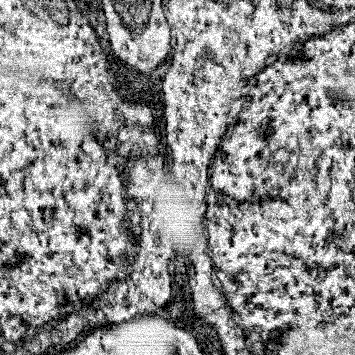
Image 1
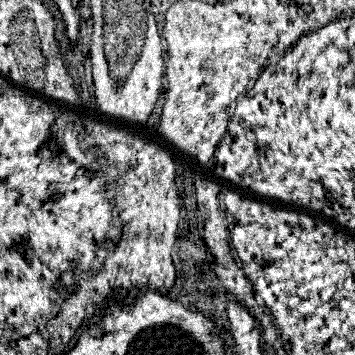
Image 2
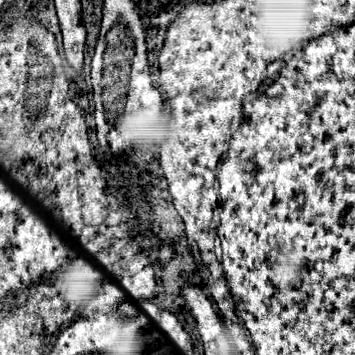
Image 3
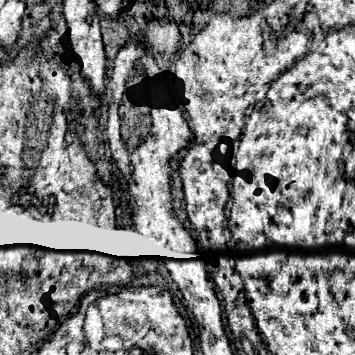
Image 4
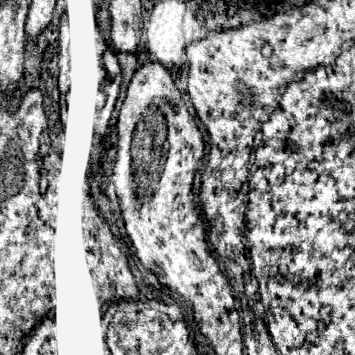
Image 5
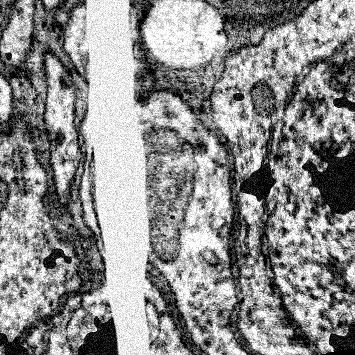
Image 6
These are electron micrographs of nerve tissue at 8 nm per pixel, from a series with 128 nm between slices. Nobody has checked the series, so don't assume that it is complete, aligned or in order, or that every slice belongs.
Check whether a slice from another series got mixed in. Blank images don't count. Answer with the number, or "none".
none

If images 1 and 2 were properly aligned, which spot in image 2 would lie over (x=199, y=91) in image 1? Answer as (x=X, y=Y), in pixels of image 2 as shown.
(x=194, y=99)

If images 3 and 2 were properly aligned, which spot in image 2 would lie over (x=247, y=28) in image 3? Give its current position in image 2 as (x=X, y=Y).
(x=245, y=30)

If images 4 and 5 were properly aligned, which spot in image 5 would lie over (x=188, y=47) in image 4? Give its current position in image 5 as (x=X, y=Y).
(x=194, y=36)

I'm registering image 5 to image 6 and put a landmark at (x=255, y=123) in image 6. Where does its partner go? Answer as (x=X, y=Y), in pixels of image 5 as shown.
(x=240, y=127)

